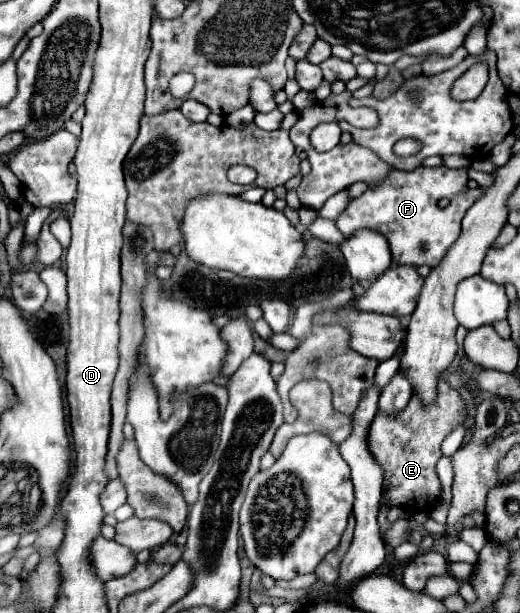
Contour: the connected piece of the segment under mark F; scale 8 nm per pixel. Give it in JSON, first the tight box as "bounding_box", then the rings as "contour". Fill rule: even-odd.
{"bounding_box":[336,165,482,267],"contour":[[[444,165],[420,167],[414,171],[392,169],[376,189],[368,189],[350,201],[346,211],[338,217],[336,227],[344,237],[350,237],[356,229],[376,229],[388,239],[394,263],[436,267],[446,257],[450,245],[458,239],[460,221],[468,211],[468,205],[472,205],[482,193],[480,187],[470,189],[466,183],[466,169],[448,169]],[[442,197],[450,199],[446,209],[438,207],[438,199]]]}

